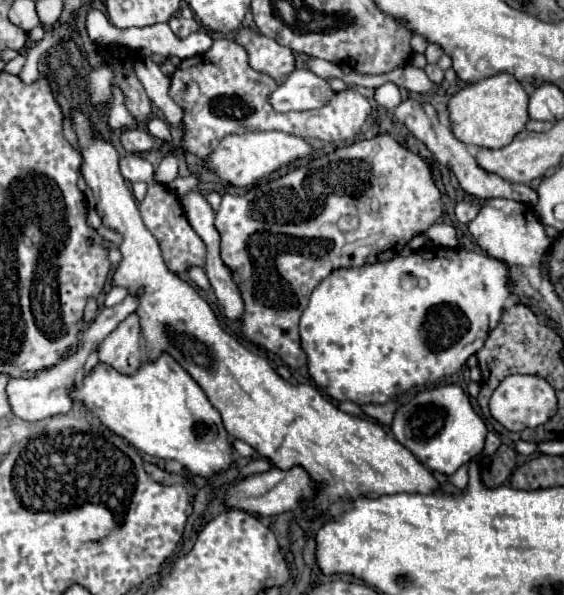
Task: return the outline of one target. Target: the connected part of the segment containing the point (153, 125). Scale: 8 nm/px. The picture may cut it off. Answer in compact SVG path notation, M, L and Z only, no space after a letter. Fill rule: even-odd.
M151 116L151 118L149 118L147 130L149 130L149 134L151 134L151 136L157 136L157 138L161 138L161 140L165 140L165 142L169 142L169 140L171 140L169 124L167 124L163 118L159 118L159 116Z

